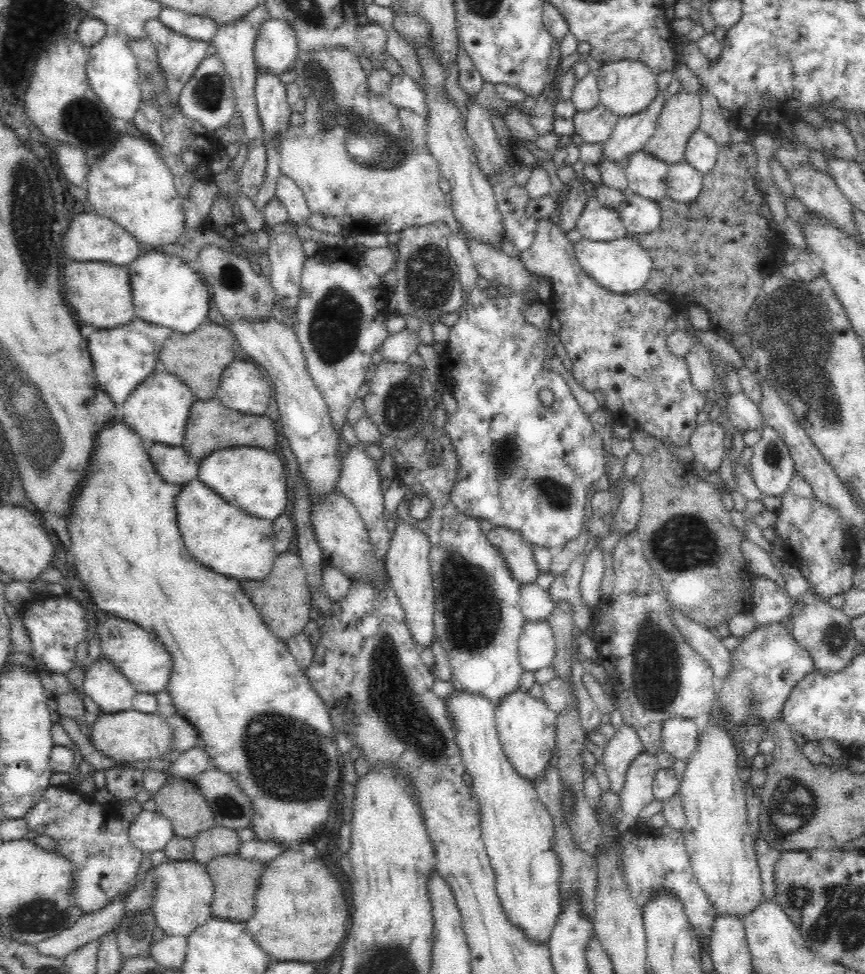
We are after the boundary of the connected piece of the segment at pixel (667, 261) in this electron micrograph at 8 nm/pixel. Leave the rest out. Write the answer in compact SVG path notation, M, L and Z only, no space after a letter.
M728 143L724 146L719 146L717 154L717 161L714 168L707 172L703 176L703 190L700 192L700 196L696 198L695 202L682 203L672 200L672 198L662 198L658 201L661 208L661 223L656 230L649 232L648 234L635 235L636 240L649 252L649 255L653 260L653 269L649 278L649 281L643 286L644 290L652 293L656 298L661 301L666 301L673 308L674 312L687 312L688 305L702 305L706 311L708 311L709 319L711 320L711 330L715 332L719 337L731 342L736 348L742 348L742 342L740 338L746 338L747 333L747 314L758 298L760 289L768 273L773 272L775 269L774 261L778 248L782 248L782 244L786 242L783 232L779 229L779 226L774 220L772 211L768 206L765 193L757 188L757 154L753 143Z

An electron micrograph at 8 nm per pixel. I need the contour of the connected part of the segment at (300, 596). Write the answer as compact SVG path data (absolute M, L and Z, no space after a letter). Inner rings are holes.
M284 552L278 554L272 571L266 578L239 581L241 590L255 605L266 626L274 633L274 636L284 642L302 633L303 628L310 621L309 614L313 605L310 601L311 591L306 576L299 556Z

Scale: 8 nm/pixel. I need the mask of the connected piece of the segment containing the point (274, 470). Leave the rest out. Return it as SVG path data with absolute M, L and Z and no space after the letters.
M235 446L214 450L199 461L197 478L228 504L249 515L273 521L287 513L290 489L286 486L284 466L276 453L253 446Z

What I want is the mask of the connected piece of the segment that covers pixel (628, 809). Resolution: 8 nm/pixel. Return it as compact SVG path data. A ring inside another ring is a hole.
M646 751L636 755L624 774L624 784L618 793L623 818L617 824L617 832L624 834L637 824L640 812L653 801L653 780L661 766L654 755Z

